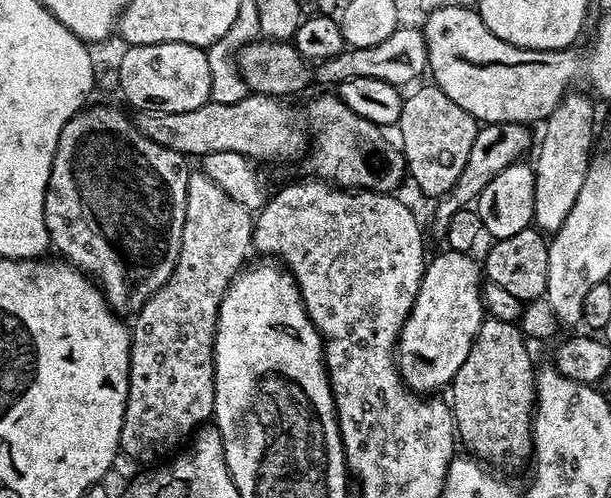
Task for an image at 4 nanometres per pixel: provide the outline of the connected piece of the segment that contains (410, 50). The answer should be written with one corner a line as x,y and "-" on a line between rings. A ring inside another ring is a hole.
398,29
393,32
393,36
389,36
389,40
381,40
381,44
373,44
373,48
344,48
337,56
318,63
314,70
315,78
319,82
338,84
353,80
353,76
370,76
373,80
385,80
385,84
407,88
412,85
410,82
414,78
428,73
425,36
422,30

